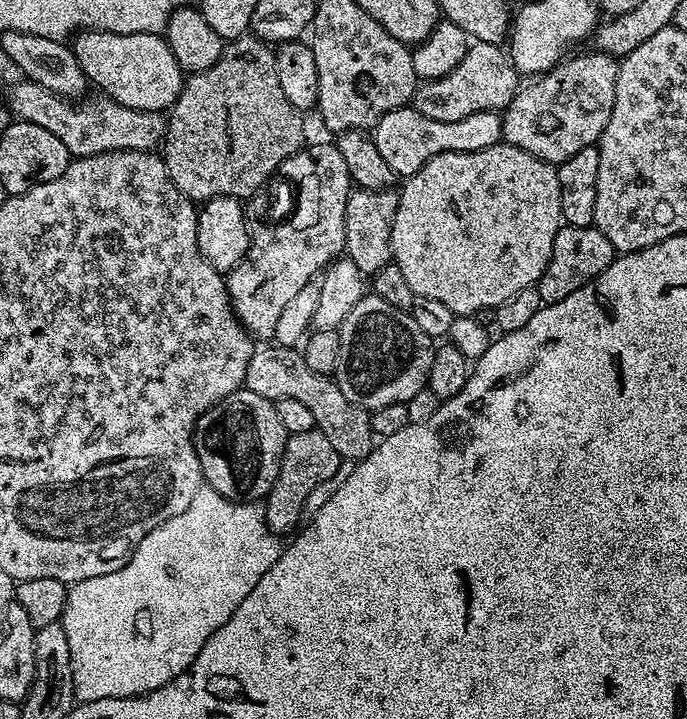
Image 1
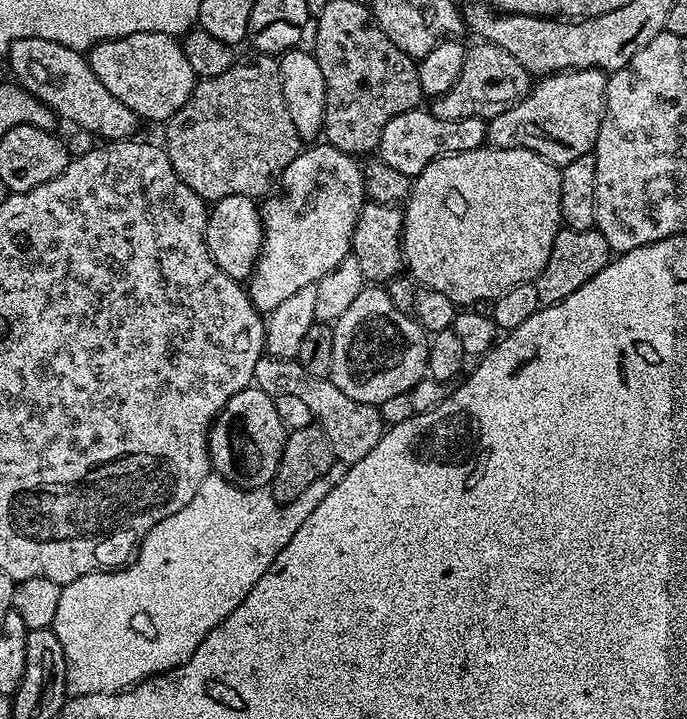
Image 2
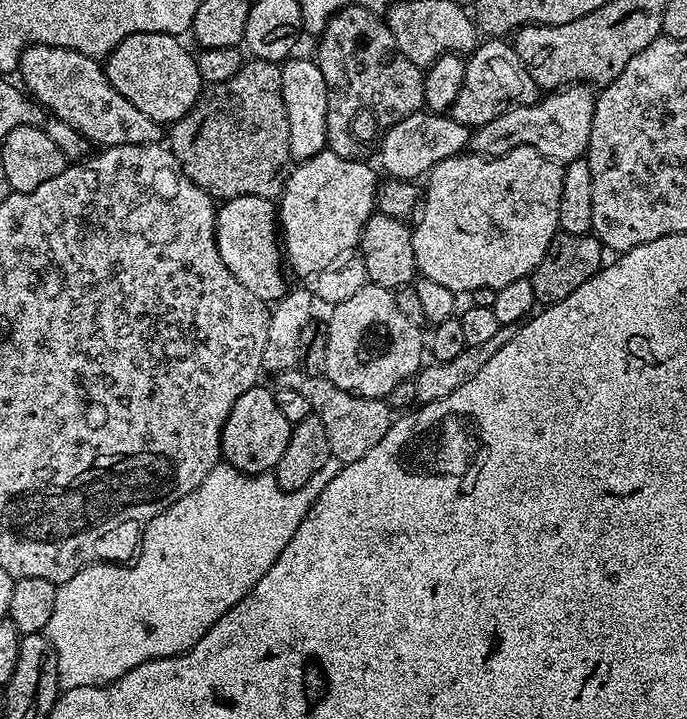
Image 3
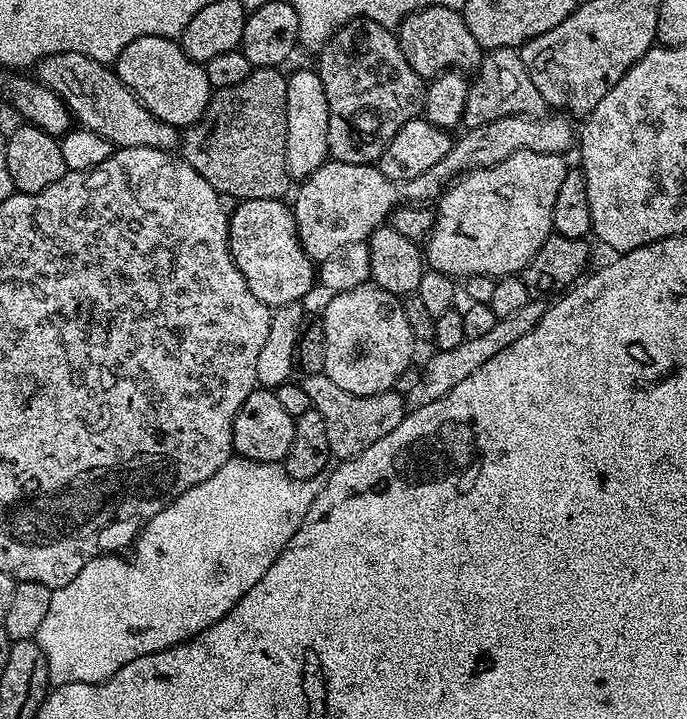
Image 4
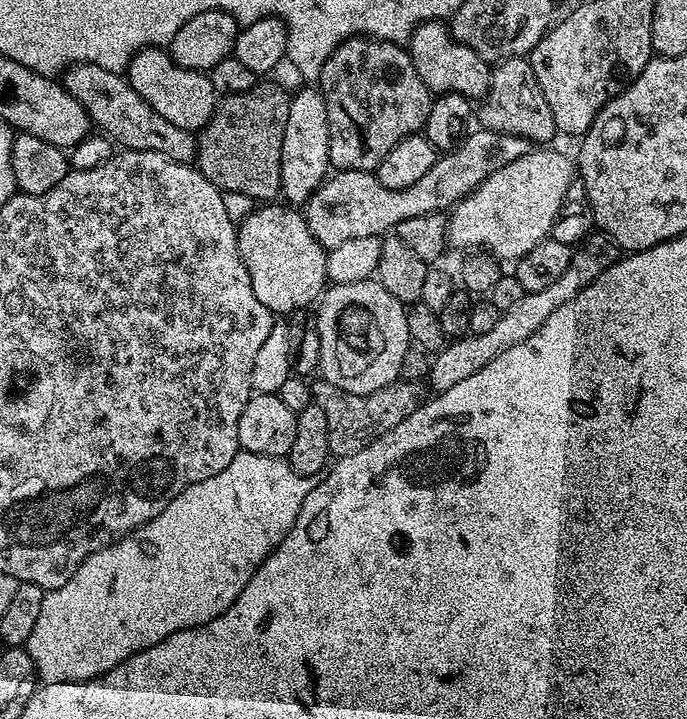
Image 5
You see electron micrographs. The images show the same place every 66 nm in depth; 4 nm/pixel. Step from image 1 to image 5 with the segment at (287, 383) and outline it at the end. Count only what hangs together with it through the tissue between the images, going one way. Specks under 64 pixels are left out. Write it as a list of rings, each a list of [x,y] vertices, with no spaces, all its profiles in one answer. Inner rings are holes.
[[[323,378],[313,379],[311,385],[312,402],[322,406],[326,413],[326,430],[330,433],[328,451],[336,458],[354,454],[382,433],[394,430],[398,422],[410,418],[410,414],[414,414],[414,410],[418,410],[426,399],[426,393],[417,381],[403,379],[390,386],[382,386],[382,390],[374,390],[374,394],[350,394]]]

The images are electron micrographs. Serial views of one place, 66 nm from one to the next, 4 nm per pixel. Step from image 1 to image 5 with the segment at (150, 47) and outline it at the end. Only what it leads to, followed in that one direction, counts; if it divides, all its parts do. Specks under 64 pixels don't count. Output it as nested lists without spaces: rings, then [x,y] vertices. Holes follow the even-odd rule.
[[[163,47],[140,49],[128,63],[126,79],[130,87],[150,107],[158,110],[162,118],[166,118],[166,122],[174,122],[174,126],[182,126],[187,132],[199,133],[216,113],[218,94],[212,85],[211,75],[194,68],[183,68],[174,63],[171,55]]]

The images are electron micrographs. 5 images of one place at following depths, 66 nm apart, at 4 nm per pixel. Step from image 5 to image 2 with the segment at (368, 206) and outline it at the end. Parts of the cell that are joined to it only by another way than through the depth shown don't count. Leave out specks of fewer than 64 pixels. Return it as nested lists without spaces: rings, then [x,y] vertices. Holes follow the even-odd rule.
[[[572,68],[569,72],[553,72],[551,76],[537,79],[522,102],[487,121],[487,143],[493,148],[529,148],[557,166],[574,162],[574,158],[582,158],[595,149],[604,117],[607,89],[608,76],[598,68]],[[316,142],[305,147],[304,160],[308,166],[308,176],[314,180],[314,174],[324,172],[324,188],[320,188],[320,198],[316,214],[310,220],[298,220],[300,226],[290,226],[290,232],[284,236],[272,236],[264,240],[260,256],[256,260],[256,269],[246,281],[246,291],[252,304],[262,314],[273,312],[290,294],[298,294],[302,286],[310,286],[330,274],[342,258],[349,256],[352,250],[352,235],[358,222],[358,214],[366,203],[364,194],[364,170],[357,157],[338,150],[327,142]]]

